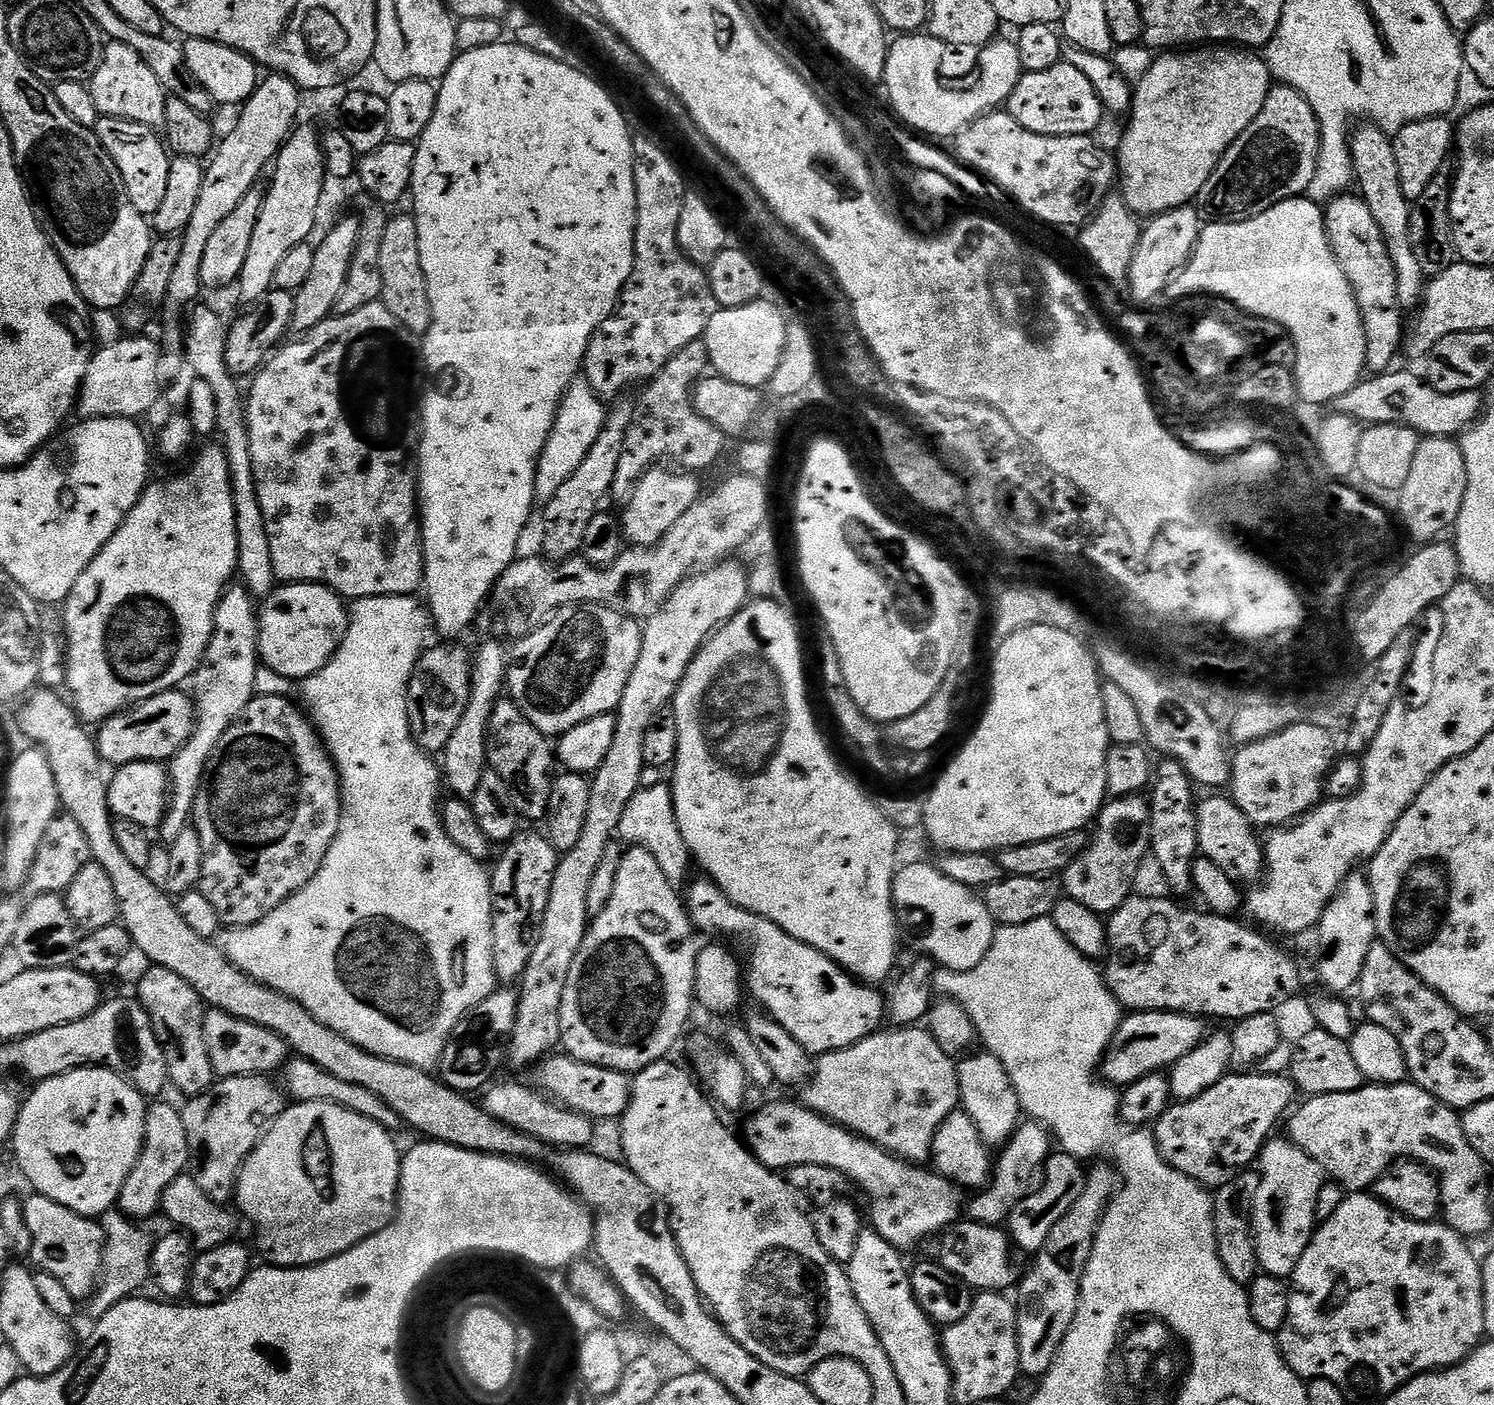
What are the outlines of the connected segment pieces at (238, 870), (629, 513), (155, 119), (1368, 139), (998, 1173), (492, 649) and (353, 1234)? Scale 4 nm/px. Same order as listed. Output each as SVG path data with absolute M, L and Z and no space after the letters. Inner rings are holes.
M253 696L252 701L248 703L248 709L232 723L230 730L226 730L226 734L222 734L218 746L212 751L208 768L204 772L204 781L198 790L198 798L194 802L190 824L195 828L198 838L202 838L202 876L198 891L209 900L210 906L214 906L221 925L228 928L254 926L258 922L262 922L262 918L266 918L266 914L278 910L278 906L282 906L282 902L286 902L298 890L302 890L302 886L306 886L306 882L310 882L310 878L314 878L314 874L318 874L318 870L326 858L326 850L330 850L330 842L334 842L334 838L338 834L340 815L344 812L340 773L336 771L336 764L332 761L313 721L303 711L300 713L290 701L288 696Z
M657 466L641 476L633 487L632 497L622 508L625 541L641 548L651 548L657 544L668 533L670 526L674 526L674 522L678 522L678 518L682 518L682 514L686 514L686 510L690 510L690 506L700 499L702 489L696 480L699 479L695 475L668 466Z
M109 43L104 49L102 66L92 75L90 81L94 106L98 106L101 116L122 118L130 122L142 122L157 130L163 129L169 95L164 91L158 74L142 62L142 58L130 46Z
M1361 123L1353 131L1348 145L1352 155L1352 168L1356 171L1354 181L1361 200L1370 206L1370 214L1374 214L1374 222L1378 222L1378 230L1382 230L1386 250L1390 250L1390 262L1394 262L1396 281L1398 282L1398 302L1401 309L1419 309L1424 299L1426 273L1418 266L1418 258L1414 258L1414 246L1410 238L1410 214L1412 204L1402 194L1402 181L1398 179L1398 162L1394 159L1392 136L1375 124Z
M1028 1118L1016 1129L1008 1143L999 1149L1000 1157L995 1157L990 1173L990 1183L979 1194L967 1201L966 1216L973 1224L991 1224L1000 1226L1007 1221L1008 1215L1033 1191L1038 1173L1054 1152L1054 1137L1043 1124ZM981 1195L981 1196L980 1196Z
M488 640L474 652L474 679L470 702L458 722L454 734L450 734L450 742L446 742L442 753L442 780L453 797L457 800L471 801L474 790L478 790L478 782L488 768L488 719L494 710L496 701L501 699L506 688L510 652L496 640Z
M299 1102L285 1107L281 1116L276 1117L272 1128L261 1135L256 1149L248 1155L246 1162L240 1167L240 1174L236 1177L236 1195L234 1204L240 1207L240 1212L257 1228L256 1236L260 1239L260 1252L265 1256L269 1265L278 1268L309 1268L312 1264L321 1264L354 1246L358 1246L375 1232L381 1232L392 1217L396 1215L396 1202L400 1191L400 1162L401 1149L396 1149L392 1141L393 1133L389 1129L378 1126L370 1118L362 1118L362 1114L354 1114L354 1110L346 1110L330 1102Z

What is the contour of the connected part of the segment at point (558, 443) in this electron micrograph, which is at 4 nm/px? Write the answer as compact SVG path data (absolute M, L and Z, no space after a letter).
M577 382L568 387L544 453L540 455L540 462L536 466L536 491L541 497L553 496L558 486L562 486L562 482L566 482L566 478L570 478L570 474L574 474L574 470L582 466L582 458L590 454L590 448L594 446L594 442L598 442L598 436L602 434L605 417L605 401L594 394L587 382Z

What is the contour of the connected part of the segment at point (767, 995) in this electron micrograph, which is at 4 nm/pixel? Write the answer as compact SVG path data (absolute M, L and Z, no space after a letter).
M693 879L687 885L686 907L692 927L708 938L737 940L744 948L752 948L746 960L746 988L756 995L761 1009L790 1033L813 1057L842 1050L862 1042L862 1038L881 1031L886 1020L886 1000L871 984L849 976L826 954L798 942L774 922L732 904L730 898L710 879Z

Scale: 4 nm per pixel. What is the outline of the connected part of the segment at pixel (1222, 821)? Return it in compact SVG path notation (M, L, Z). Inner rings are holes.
M1212 794L1209 800L1199 801L1196 810L1199 855L1214 862L1214 866L1218 866L1218 870L1225 872L1237 885L1255 885L1266 871L1264 844L1256 837L1257 829L1248 821L1246 814L1242 814L1240 807L1227 795L1220 795L1224 794Z

